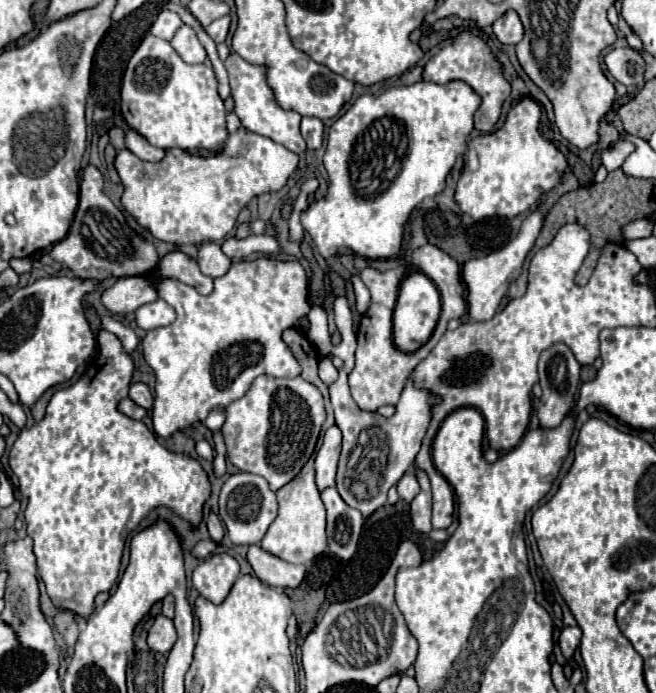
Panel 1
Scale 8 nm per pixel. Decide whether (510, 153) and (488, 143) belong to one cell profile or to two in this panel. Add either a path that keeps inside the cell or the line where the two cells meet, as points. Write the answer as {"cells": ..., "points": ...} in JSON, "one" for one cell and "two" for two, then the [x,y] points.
{"cells":"one","points":[[499,150]]}

